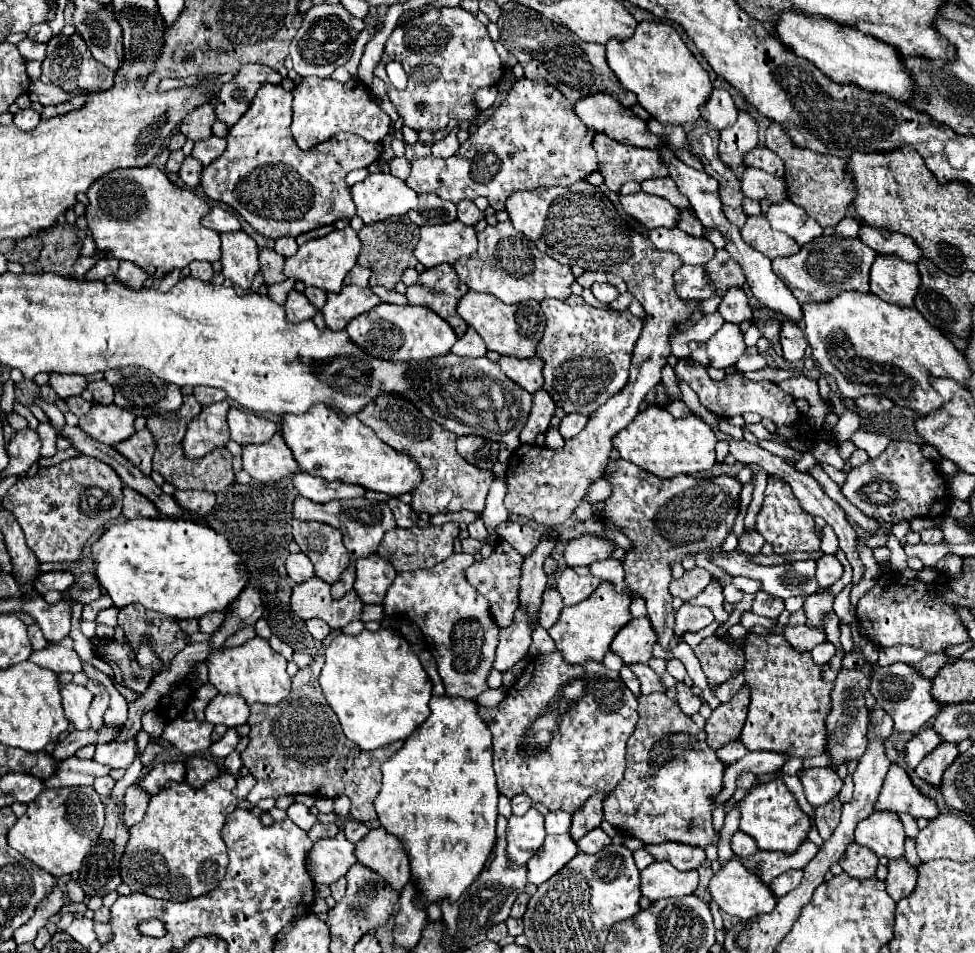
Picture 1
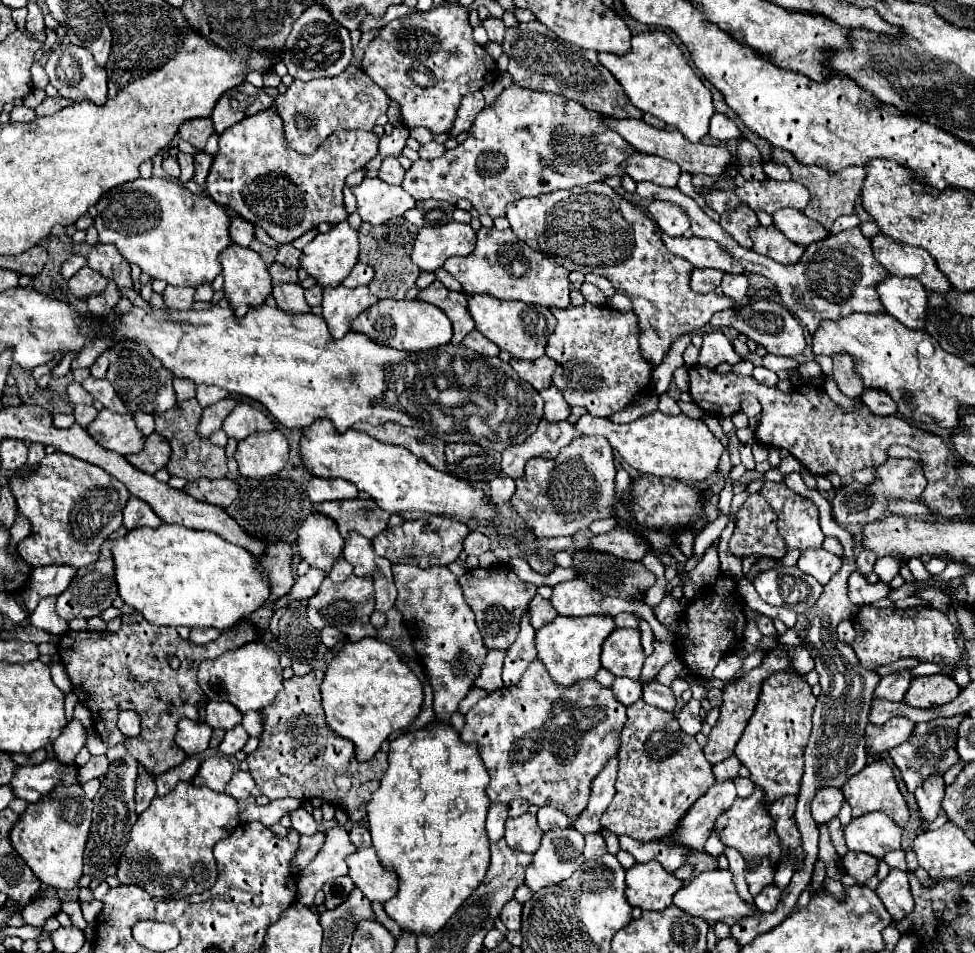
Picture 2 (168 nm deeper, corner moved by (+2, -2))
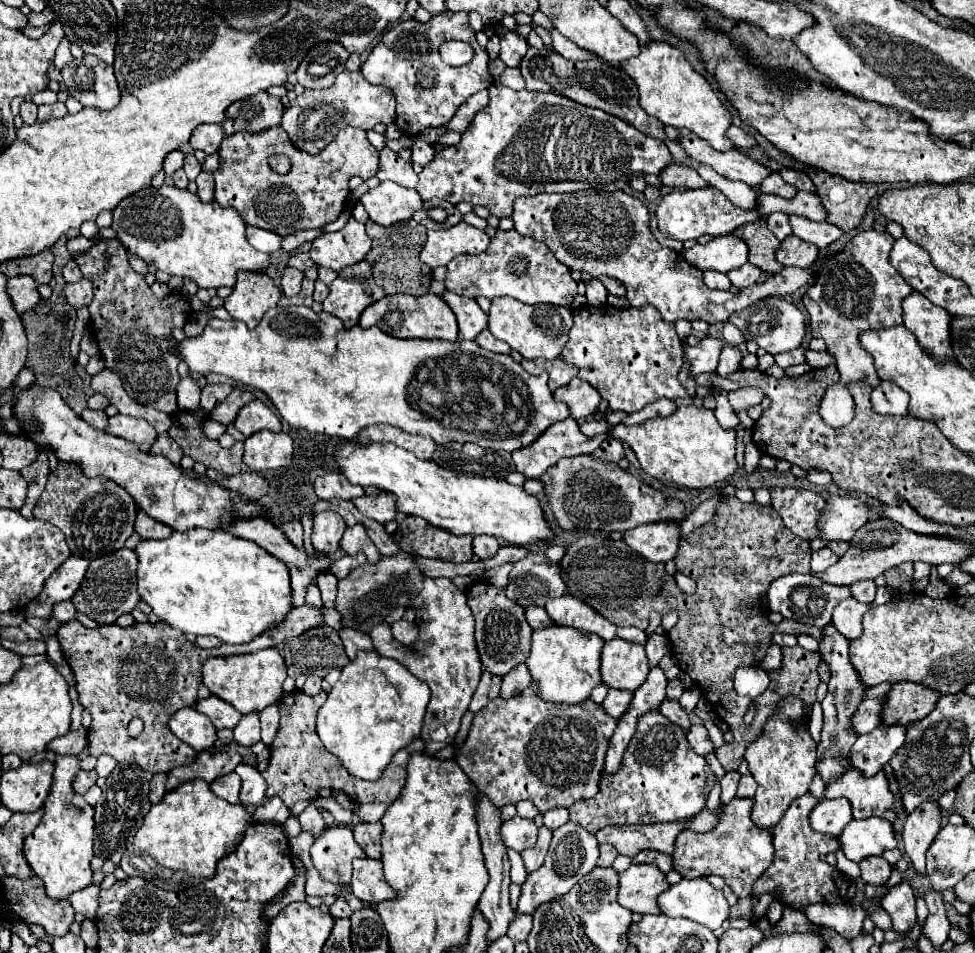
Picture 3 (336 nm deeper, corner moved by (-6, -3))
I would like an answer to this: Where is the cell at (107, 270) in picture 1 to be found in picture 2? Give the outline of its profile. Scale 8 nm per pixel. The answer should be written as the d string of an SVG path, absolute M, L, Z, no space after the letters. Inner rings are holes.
M88 266L80 268L70 280L68 280L68 288L76 298L88 298L92 294L102 294L106 290L108 282L104 276L96 274L94 270L90 270Z

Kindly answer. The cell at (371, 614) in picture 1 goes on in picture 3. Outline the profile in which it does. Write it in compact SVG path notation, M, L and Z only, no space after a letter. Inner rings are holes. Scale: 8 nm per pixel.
M396 621L392 625L392 635L396 641L400 641L402 645L412 645L414 639L418 637L418 627L414 623L408 623L408 621Z

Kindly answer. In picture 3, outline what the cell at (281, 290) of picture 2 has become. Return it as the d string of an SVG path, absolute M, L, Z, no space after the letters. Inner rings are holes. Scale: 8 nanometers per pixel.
M286 269L284 275L282 275L282 291L286 297L294 297L298 295L300 291L300 281L304 279L304 273L302 271L296 271L296 269Z

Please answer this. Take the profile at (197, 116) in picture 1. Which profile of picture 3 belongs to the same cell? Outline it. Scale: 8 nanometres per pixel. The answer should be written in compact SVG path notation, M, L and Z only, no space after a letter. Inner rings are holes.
M200 125L190 137L192 149L202 149L204 153L216 153L220 147L220 141L224 139L222 125Z

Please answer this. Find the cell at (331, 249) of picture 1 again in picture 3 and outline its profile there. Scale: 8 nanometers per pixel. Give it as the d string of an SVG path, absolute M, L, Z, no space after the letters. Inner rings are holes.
M350 217L344 229L336 233L324 233L312 241L310 257L318 267L340 271L366 257L370 251L370 239L362 223Z

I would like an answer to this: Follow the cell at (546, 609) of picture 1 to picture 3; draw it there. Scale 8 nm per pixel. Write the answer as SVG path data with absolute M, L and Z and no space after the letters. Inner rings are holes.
M532 605L532 607L526 607L526 619L530 623L532 629L544 629L544 627L550 627L554 625L550 615L546 613L544 607L538 607L538 605Z

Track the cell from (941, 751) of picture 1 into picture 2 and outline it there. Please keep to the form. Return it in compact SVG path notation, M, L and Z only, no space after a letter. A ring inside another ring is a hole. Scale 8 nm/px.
M930 776L922 786L914 792L918 812L920 812L920 828L916 834L922 834L928 830L928 824L938 816L940 802L944 798L944 780L942 776Z

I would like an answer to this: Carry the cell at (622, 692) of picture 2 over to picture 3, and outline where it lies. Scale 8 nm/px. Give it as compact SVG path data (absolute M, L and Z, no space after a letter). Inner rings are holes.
M610 689L608 697L604 699L604 709L612 715L612 717L622 717L632 703L632 693L630 691L620 691L620 689Z

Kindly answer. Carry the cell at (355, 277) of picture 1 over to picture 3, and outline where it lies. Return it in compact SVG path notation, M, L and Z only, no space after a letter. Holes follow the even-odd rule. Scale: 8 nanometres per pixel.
M360 261L360 263L352 265L352 267L342 269L338 273L338 277L340 279L354 279L354 277L358 277L358 279L370 279L372 277L372 267L370 267L368 261Z

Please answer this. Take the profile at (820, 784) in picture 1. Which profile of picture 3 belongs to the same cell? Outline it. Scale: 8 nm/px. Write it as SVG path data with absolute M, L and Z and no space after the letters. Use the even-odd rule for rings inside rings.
M824 799L810 813L810 825L818 833L838 837L852 821L852 805L848 799Z

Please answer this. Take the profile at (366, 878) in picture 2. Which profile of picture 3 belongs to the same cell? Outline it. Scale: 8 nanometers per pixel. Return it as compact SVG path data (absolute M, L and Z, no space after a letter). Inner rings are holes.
M354 859L354 873L350 885L352 893L366 903L380 903L396 895L396 891L384 879L380 859Z

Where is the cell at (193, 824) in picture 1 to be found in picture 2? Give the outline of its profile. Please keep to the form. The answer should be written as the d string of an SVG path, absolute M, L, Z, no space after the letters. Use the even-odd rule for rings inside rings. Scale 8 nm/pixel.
M178 782L170 794L156 796L152 804L138 816L130 832L130 842L126 844L124 854L120 856L118 862L118 872L116 872L118 880L122 884L136 884L156 898L184 898L188 894L206 892L216 882L218 876L212 848L218 840L232 834L232 830L240 824L238 814L240 814L238 802L228 794L216 792L206 786L198 788L192 786L192 782Z

